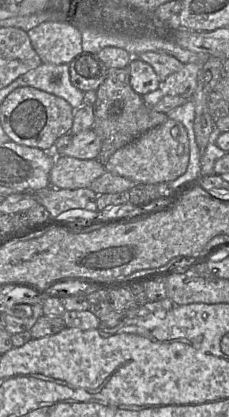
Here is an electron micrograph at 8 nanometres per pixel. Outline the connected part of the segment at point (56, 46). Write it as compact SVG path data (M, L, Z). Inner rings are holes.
M46 21L27 33L42 63L69 64L83 52L81 32L75 23Z

